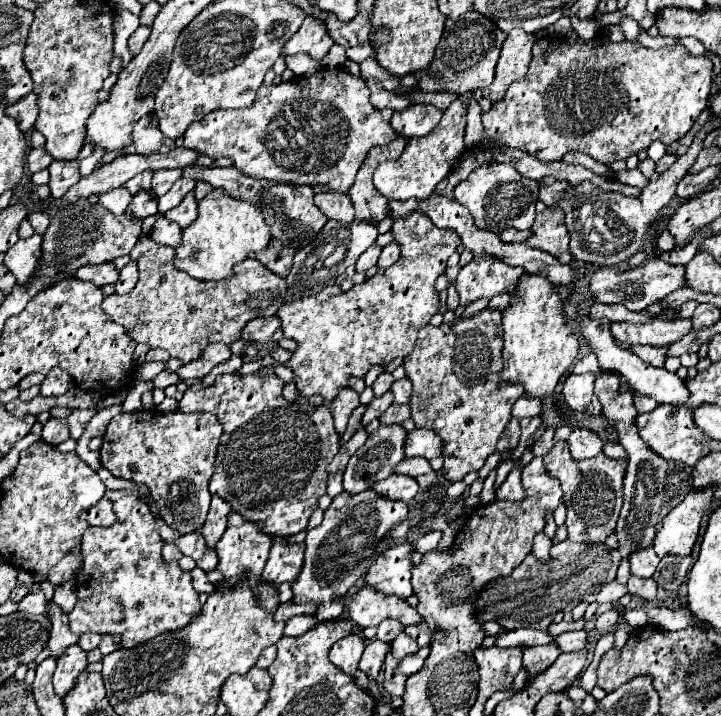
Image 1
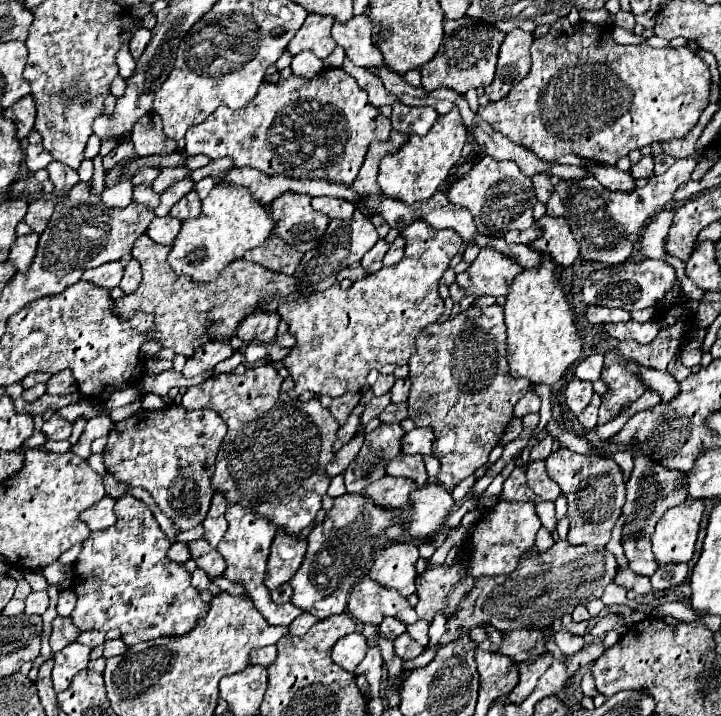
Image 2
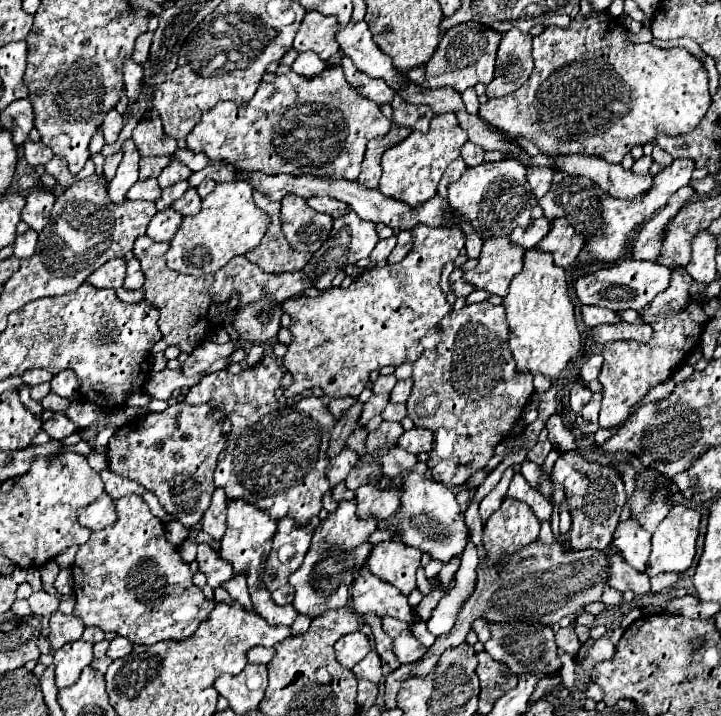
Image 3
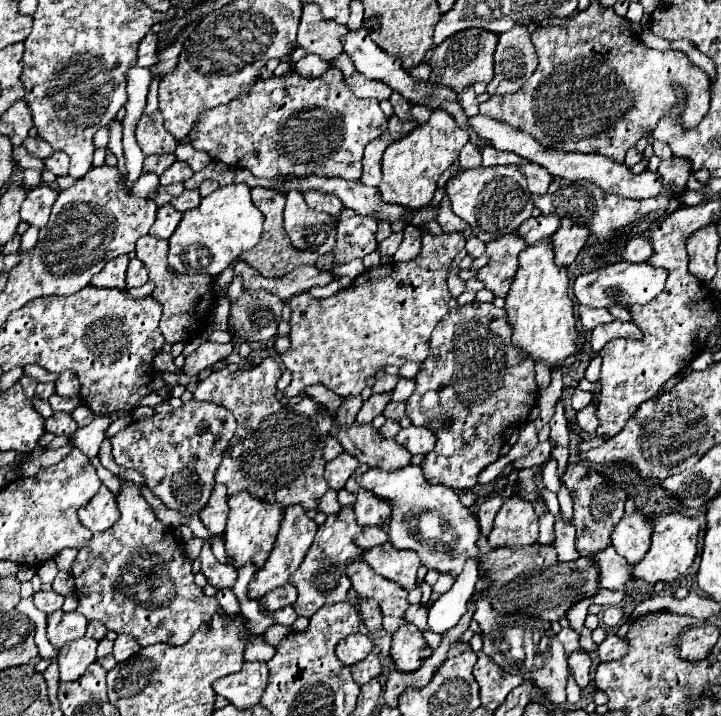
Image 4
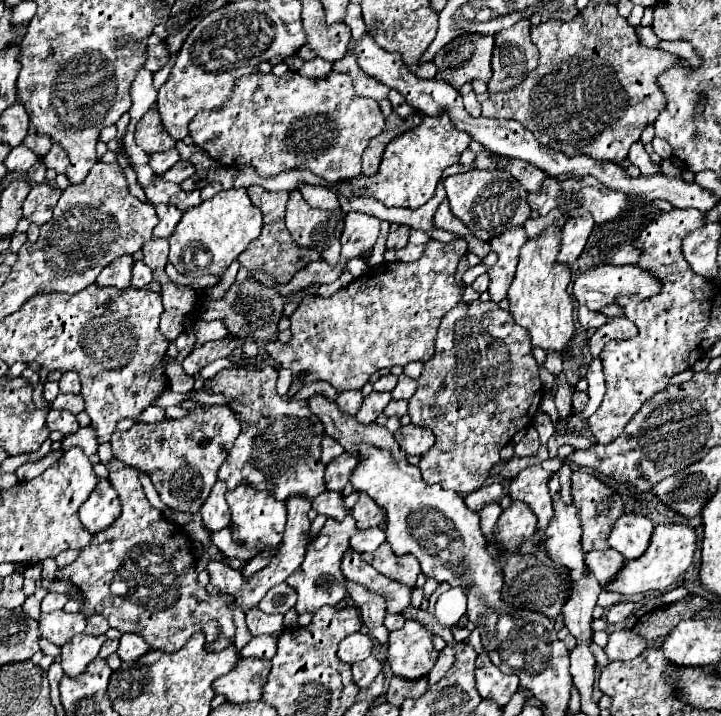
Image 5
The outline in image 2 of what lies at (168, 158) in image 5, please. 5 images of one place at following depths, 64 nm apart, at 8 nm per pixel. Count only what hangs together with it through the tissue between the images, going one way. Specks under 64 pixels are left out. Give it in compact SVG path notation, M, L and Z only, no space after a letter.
M144 166L142 172L136 172L136 174L134 174L134 180L132 180L132 182L134 182L134 186L138 186L138 184L152 184L158 172L160 172L160 168Z

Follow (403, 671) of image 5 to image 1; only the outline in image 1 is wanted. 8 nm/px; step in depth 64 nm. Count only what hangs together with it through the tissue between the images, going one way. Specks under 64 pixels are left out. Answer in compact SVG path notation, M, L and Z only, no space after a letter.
M402 632L390 646L392 646L392 654L394 654L398 660L402 660L404 656L416 654L416 652L420 650L420 646L418 646L410 636L406 636L404 632Z

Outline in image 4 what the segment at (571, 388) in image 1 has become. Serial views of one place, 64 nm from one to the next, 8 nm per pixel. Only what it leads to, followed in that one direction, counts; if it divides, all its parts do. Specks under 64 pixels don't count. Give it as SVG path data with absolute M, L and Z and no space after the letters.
M580 388L574 390L574 394L572 394L572 408L576 412L582 410L582 408L586 408L590 402L592 402L592 394L590 392L582 392Z

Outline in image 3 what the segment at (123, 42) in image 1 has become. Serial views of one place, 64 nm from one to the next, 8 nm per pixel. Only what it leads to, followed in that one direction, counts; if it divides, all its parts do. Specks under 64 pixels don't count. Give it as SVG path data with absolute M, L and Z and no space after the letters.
M128 60L124 64L124 82L126 82L126 96L128 102L134 102L136 96L140 96L142 90L142 78L144 78L144 70L140 64Z

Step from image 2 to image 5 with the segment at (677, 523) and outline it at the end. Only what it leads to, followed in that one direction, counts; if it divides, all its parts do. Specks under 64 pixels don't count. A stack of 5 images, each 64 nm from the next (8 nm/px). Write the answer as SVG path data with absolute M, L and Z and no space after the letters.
M684 524L656 526L646 552L638 560L626 560L624 566L618 570L618 576L614 576L614 580L610 580L610 584L606 584L602 590L618 592L624 596L636 596L646 592L664 594L668 586L672 586L692 564L694 548L696 548L696 534L690 526L684 526Z

